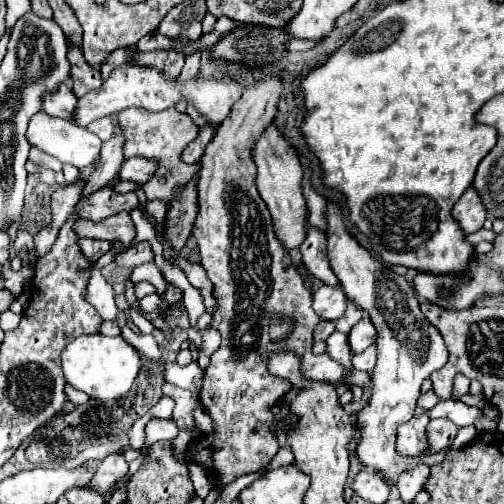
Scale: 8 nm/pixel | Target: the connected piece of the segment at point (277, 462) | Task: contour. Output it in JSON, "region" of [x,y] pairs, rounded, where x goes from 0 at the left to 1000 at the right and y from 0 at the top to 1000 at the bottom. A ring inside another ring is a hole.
{"region":[[[565,881],[565,885],[558,885],[558,889],[554,889],[554,901],[542,909],[542,917],[538,917],[530,929],[534,929],[534,933],[542,933],[542,929],[554,929],[554,925],[577,921],[581,913],[585,913],[581,893],[577,893],[577,885],[573,885],[573,881]]]}

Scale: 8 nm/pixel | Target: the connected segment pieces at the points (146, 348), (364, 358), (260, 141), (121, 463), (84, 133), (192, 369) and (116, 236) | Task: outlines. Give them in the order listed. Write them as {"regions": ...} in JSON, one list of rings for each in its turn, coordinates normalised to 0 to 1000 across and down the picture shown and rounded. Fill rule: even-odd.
{"regions":[[[[244,647],[244,671],[256,675],[284,706],[304,710],[304,714],[319,714],[319,694],[312,690],[312,679],[304,675],[304,667],[288,667],[288,663],[272,663],[264,659],[256,647]]],[[[732,687],[728,694],[720,694],[716,702],[704,702],[704,706],[700,706],[700,730],[704,730],[704,734],[736,738],[740,726],[744,726],[744,710],[748,710],[748,690],[744,690],[744,687]]],[[[534,242],[530,254],[518,262],[518,270],[502,286],[502,321],[510,329],[510,377],[518,393],[526,397],[546,460],[562,488],[569,496],[597,488],[605,476],[605,425],[609,425],[609,405],[597,385],[597,325],[589,313],[585,294],[569,278],[569,270],[554,258],[546,242]]],[[[228,897],[228,901],[216,901],[212,909],[204,909],[192,925],[192,937],[188,937],[188,948],[185,956],[177,956],[177,968],[192,972],[200,984],[224,964],[228,952],[236,952],[240,944],[248,944],[256,933],[256,921],[248,917],[244,901]]],[[[73,222],[62,242],[58,242],[58,254],[54,254],[54,278],[81,294],[85,302],[117,313],[125,325],[145,325],[153,333],[165,333],[165,329],[181,329],[196,317],[196,306],[200,306],[200,278],[196,270],[188,270],[181,258],[173,258],[169,250],[153,250],[149,242],[137,242],[137,238],[125,238],[125,234],[109,234],[109,230],[97,230],[93,222]]],[[[323,718],[327,726],[327,754],[367,770],[383,782],[395,782],[399,774],[399,758],[403,758],[403,734],[395,730],[391,718],[379,718],[375,726],[355,726],[347,718]]],[[[236,421],[224,425],[200,440],[173,440],[173,437],[157,437],[153,444],[145,444],[149,464],[157,464],[157,472],[192,472],[192,476],[240,476],[244,484],[256,484],[268,472],[268,448],[260,440],[256,421]]]]}

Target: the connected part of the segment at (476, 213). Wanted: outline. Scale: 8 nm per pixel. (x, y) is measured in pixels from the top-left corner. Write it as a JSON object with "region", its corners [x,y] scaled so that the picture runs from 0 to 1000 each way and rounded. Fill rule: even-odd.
{"region":[[[931,373],[911,393],[911,401],[899,409],[899,429],[907,433],[907,440],[915,444],[923,464],[954,456],[958,440],[962,440],[962,425],[966,425],[966,417],[962,417],[954,389],[942,373]]]}

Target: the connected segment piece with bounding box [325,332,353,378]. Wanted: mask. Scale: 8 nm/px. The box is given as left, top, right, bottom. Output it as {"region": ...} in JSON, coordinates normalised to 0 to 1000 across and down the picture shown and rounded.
{"region":[[[665,659],[649,671],[649,706],[657,706],[665,718],[673,718],[681,730],[685,730],[685,746],[688,750],[700,730],[696,730],[696,690],[692,690],[692,675],[688,675],[688,663],[681,659]]]}

